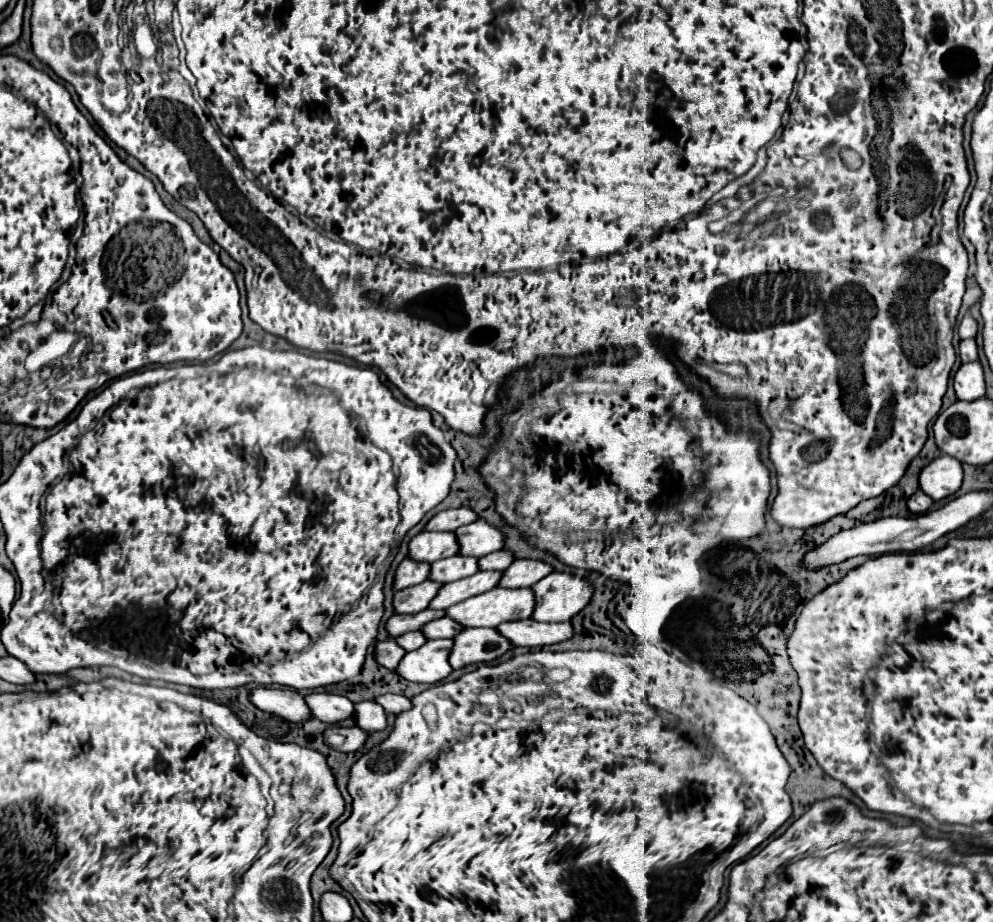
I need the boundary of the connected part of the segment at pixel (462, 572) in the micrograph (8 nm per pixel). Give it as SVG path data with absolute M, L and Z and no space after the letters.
M457 554L457 556L451 556L451 558L445 558L445 560L439 560L439 562L431 564L429 580L435 580L439 584L447 584L447 582L467 578L467 576L475 574L477 570L479 570L477 558Z

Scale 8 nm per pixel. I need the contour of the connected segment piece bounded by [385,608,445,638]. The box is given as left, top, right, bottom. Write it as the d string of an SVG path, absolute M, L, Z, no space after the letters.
M427 608L427 612L419 612L415 616L403 616L403 614L393 614L387 624L385 624L385 630L389 634L389 638L397 638L399 634L405 634L405 632L411 632L411 630L419 630L423 624L435 620L435 618L441 618L445 616L443 612L439 610L431 610Z

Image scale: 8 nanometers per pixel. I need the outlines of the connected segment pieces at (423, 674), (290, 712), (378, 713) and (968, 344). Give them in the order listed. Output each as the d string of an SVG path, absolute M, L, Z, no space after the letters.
M429 640L421 648L407 652L399 666L395 668L409 682L435 684L445 680L451 674L449 652L453 648L453 640Z
M253 688L249 694L249 702L263 712L277 714L289 722L305 722L311 718L309 708L295 690L279 690L279 688Z
M373 700L371 702L359 702L359 704L355 704L353 720L365 732L383 730L387 726L387 714L385 714L385 710L377 702L373 702Z
M973 338L971 340L961 340L961 344L959 344L959 358L961 358L961 364L977 360L977 344L975 344Z

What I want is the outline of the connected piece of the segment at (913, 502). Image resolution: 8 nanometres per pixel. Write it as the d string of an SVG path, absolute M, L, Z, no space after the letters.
M917 490L911 498L907 499L907 508L916 515L927 512L931 504L933 504L933 500L925 492L921 492L921 490Z

